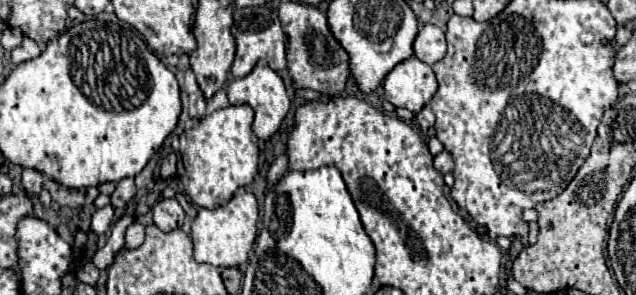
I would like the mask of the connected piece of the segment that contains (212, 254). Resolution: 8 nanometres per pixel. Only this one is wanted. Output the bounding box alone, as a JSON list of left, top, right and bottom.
[192,193,258,267]

